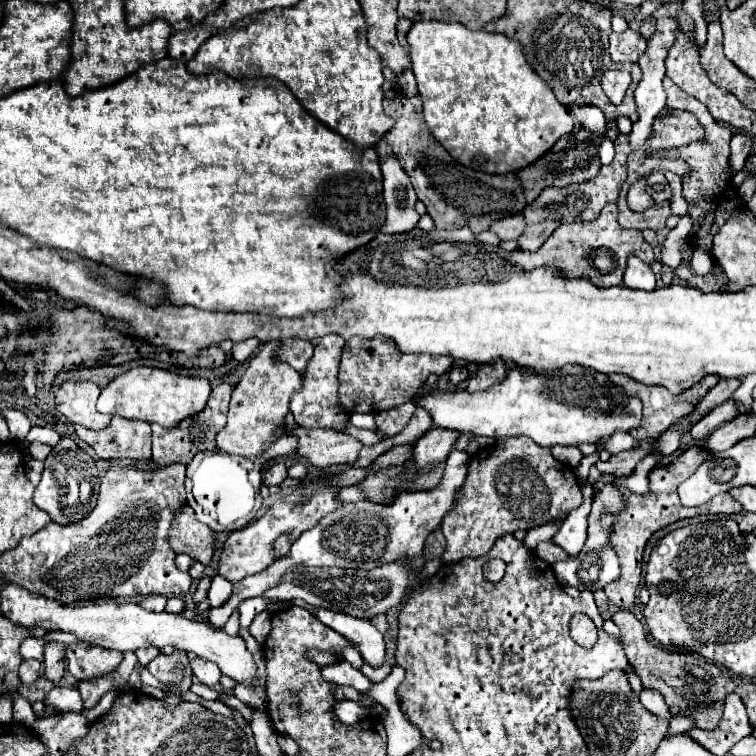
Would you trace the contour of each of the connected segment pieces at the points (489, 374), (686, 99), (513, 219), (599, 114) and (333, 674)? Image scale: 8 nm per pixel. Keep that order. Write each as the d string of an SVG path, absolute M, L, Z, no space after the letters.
M495 359L495 363L487 363L479 371L475 371L475 375L469 379L467 391L471 391L471 393L485 391L493 383L505 379L505 375L507 375L507 365L501 359Z
M663 79L665 85L665 93L667 93L667 107L671 109L681 109L681 111L691 111L693 115L697 115L699 123L715 123L715 119L711 117L711 113L707 111L707 107L703 103L699 103L697 99L691 99L685 91L681 91L679 87L675 87L675 83L671 79Z
M511 215L511 217L491 225L491 231L495 231L503 241L517 239L517 235L521 235L525 231L525 219L521 215Z
M571 105L567 107L575 119L581 123L581 127L593 131L593 133L605 133L605 115L599 107L591 105Z
M341 661L337 665L323 667L321 669L321 675L329 683L357 687L357 691L367 691L373 685L365 675L361 675L361 671L357 671L355 667L351 667L351 663L347 663L347 661Z

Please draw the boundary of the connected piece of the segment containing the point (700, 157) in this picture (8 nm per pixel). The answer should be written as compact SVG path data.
M715 127L711 131L711 143L703 147L703 143L691 143L679 148L669 148L653 152L657 157L667 159L683 159L691 165L691 175L683 177L683 197L689 203L687 215L693 221L693 229L687 235L689 241L689 253L695 253L697 249L703 249L711 253L713 247L713 235L719 233L719 227L735 213L743 209L743 201L737 195L737 189L733 185L733 175L729 171L731 163L731 151L729 151L729 141L733 137L733 131L729 127Z

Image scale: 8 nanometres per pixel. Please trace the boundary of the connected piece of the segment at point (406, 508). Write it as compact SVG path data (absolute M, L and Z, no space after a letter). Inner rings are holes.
M453 449L445 461L445 473L441 483L431 491L415 491L415 493L401 493L393 505L377 505L371 501L357 501L347 503L325 515L311 531L305 531L291 547L291 555L279 559L267 567L267 571L259 575L245 577L243 581L233 585L231 597L215 609L209 609L209 621L215 627L223 627L231 613L239 607L239 603L247 597L257 597L269 587L277 585L285 569L293 569L297 565L305 567L343 567L343 569L371 569L379 567L379 563L393 563L395 559L403 557L419 557L423 551L423 543L431 531L435 531L441 519L455 507L455 499L459 487L463 487L463 479L467 477L467 461L469 455L463 451Z

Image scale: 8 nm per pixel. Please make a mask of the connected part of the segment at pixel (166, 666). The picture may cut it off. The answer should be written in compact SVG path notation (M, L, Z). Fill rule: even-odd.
M175 651L173 655L159 655L151 661L151 675L155 675L165 685L165 703L167 707L177 707L181 701L181 693L189 691L191 685L191 667L189 659L183 651Z

